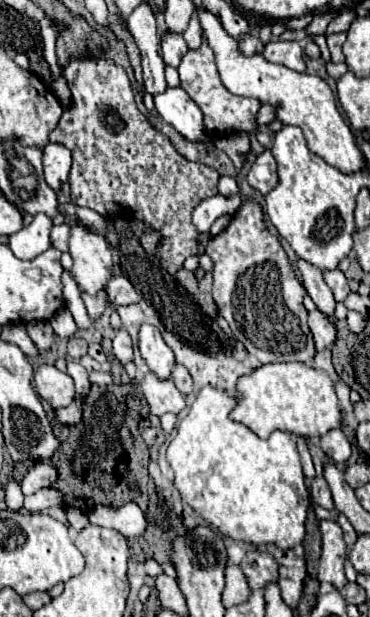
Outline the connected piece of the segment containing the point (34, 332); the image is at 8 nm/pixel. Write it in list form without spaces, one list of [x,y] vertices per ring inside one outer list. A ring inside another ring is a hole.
[[[33,321],[33,323],[27,323],[25,325],[31,341],[35,343],[35,347],[39,351],[45,351],[49,349],[49,345],[53,343],[53,329],[49,327],[47,321]]]

